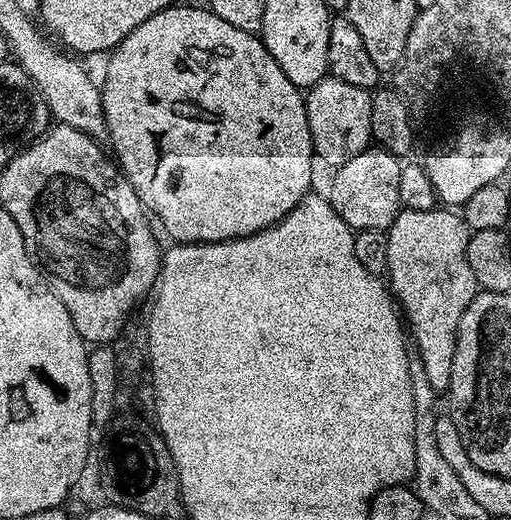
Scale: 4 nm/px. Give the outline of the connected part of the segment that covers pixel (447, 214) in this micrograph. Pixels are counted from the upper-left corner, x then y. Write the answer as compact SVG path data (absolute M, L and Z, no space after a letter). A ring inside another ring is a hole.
M445 206L431 210L406 208L397 213L392 226L387 230L386 236L389 237L385 240L385 264L389 267L388 287L403 313L408 335L413 336L416 345L419 346L428 381L438 394L444 393L451 382L451 362L455 362L455 342L459 322L479 291L475 274L471 274L471 266L467 266L467 242L471 229L466 226L464 219L458 213L456 216L453 212L456 211Z

